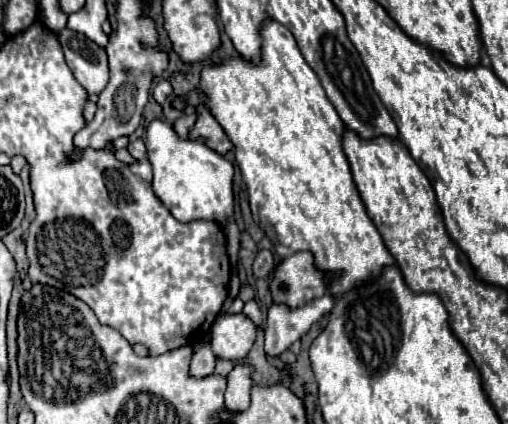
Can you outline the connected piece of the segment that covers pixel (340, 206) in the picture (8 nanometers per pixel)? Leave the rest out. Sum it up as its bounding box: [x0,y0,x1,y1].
[200,20,394,296]

